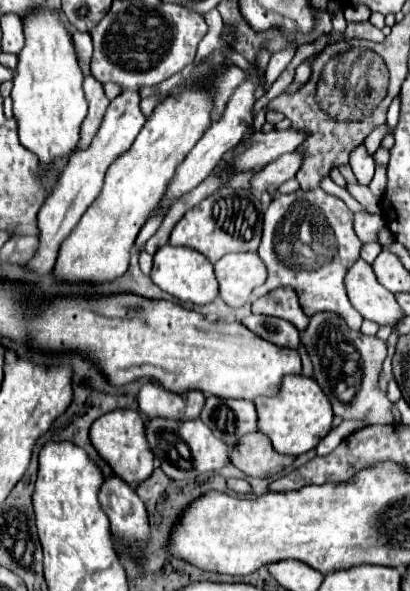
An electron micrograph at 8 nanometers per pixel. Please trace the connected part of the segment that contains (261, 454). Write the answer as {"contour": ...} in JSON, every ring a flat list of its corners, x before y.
{"contour":[[256,433,232,449,232,463,250,477,270,477,292,465,294,457,274,451,270,439,264,433]]}

